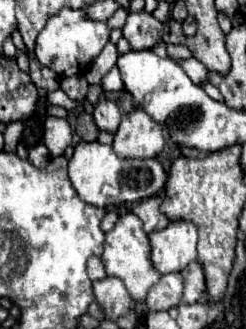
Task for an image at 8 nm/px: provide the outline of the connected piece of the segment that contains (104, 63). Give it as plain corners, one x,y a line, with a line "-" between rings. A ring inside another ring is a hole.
107,44
105,48
103,48
103,52
93,60
93,64
89,66
89,70
87,70
87,74
85,74
85,78
87,78
87,82
89,84
101,84
101,80
103,80
103,76
115,66
115,62
117,62
117,50
115,50
115,44

